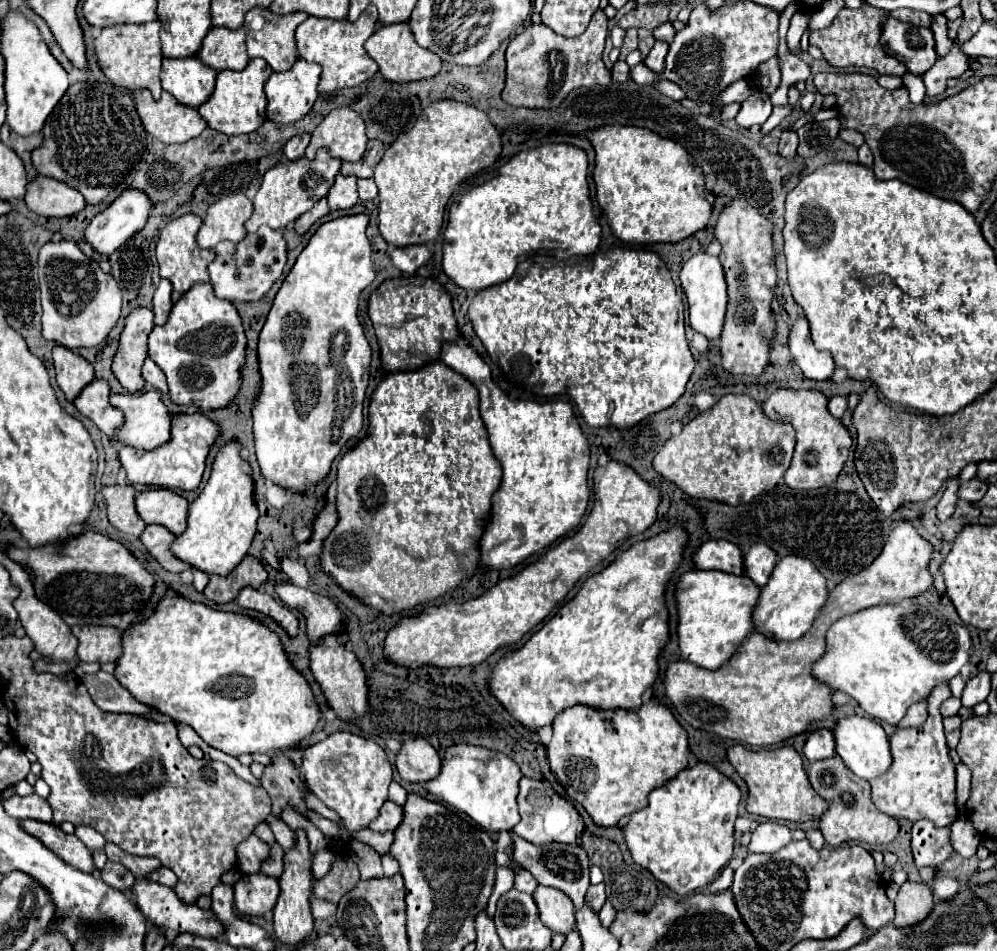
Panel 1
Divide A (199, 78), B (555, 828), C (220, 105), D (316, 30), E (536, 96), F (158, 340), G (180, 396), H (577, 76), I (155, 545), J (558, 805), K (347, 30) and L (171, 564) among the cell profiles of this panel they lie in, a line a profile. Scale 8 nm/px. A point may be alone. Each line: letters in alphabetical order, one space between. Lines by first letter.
A
B J
C
D K
E H
F G
I L

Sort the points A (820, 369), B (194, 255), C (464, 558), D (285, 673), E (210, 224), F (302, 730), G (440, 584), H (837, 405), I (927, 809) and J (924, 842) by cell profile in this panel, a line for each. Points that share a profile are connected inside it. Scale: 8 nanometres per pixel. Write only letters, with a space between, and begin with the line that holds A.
A
B
C G
D F
E
H
I
J

